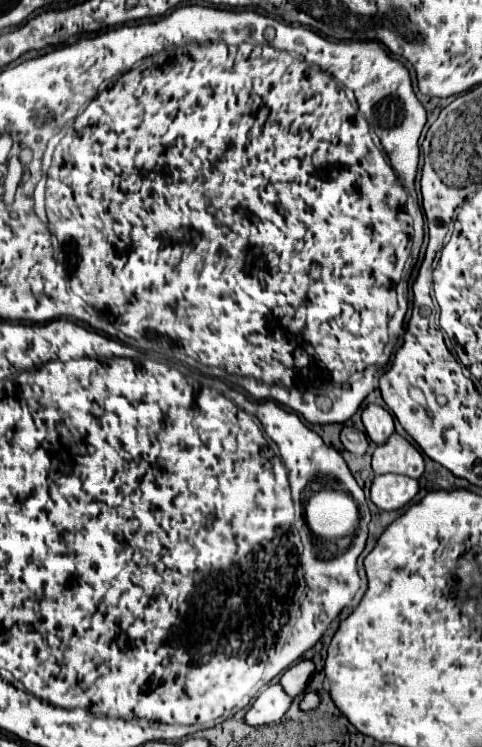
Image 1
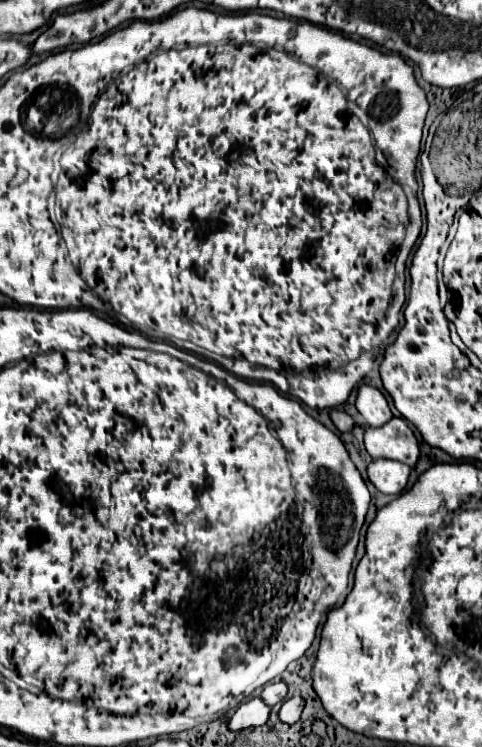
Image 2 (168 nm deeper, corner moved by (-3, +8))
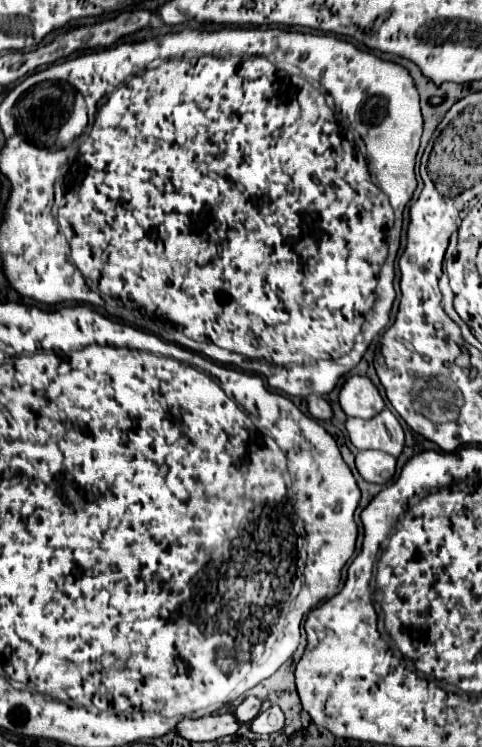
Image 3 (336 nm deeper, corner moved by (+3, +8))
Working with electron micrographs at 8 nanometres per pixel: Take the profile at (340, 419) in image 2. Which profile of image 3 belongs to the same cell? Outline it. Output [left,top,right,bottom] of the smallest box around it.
[307,396,333,420]

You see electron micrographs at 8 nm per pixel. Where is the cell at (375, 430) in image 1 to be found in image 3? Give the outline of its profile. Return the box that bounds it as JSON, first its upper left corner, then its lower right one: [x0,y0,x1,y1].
[339,376,385,420]

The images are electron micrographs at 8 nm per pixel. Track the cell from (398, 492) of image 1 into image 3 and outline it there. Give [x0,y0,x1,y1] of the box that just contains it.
[355,452,395,484]

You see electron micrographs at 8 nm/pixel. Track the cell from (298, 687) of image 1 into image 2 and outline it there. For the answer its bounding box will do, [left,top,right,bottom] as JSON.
[259,682,287,706]

